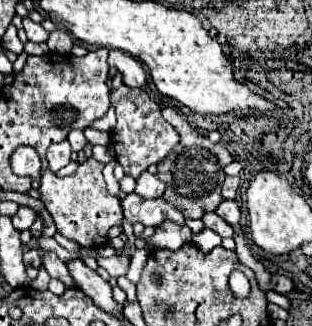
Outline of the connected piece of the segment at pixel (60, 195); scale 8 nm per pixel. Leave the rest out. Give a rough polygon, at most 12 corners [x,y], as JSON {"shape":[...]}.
{"shape":[[95,158],[75,176],[41,174],[57,230],[85,248],[109,242],[121,202]]}

